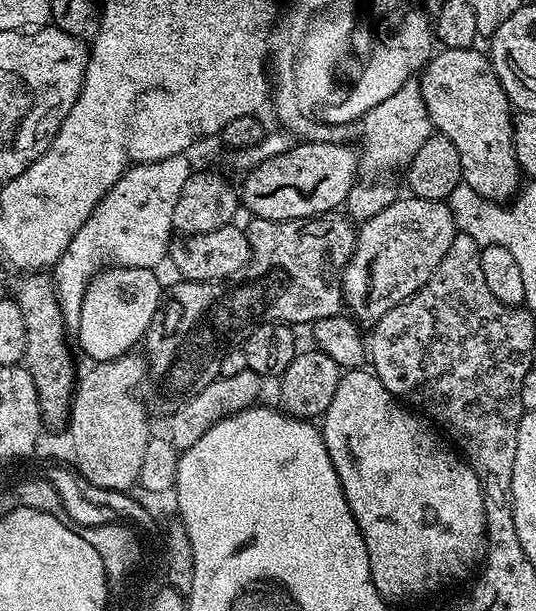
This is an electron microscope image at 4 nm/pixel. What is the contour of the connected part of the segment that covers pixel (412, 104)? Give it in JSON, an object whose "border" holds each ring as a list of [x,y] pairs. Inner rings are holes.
{"border":[[[409,79],[391,98],[379,102],[379,106],[371,106],[362,120],[357,121],[355,131],[361,135],[359,143],[359,160],[364,171],[369,174],[389,174],[392,168],[404,169],[409,159],[427,142],[434,131],[429,121],[429,111],[421,97],[421,86],[416,79]],[[385,172],[385,173],[381,173]]]}

